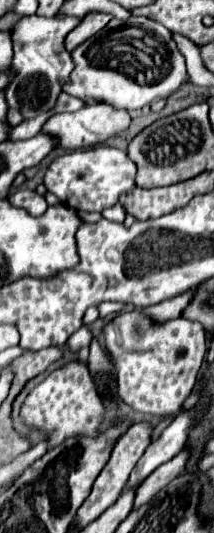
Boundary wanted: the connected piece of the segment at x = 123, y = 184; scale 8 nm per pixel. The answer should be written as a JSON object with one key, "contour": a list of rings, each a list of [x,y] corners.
{"contour":[[[97,146],[97,148],[81,148],[71,150],[57,156],[43,178],[43,184],[49,192],[53,192],[61,202],[65,202],[73,210],[87,210],[87,212],[103,212],[119,202],[123,192],[135,188],[135,172],[137,166],[129,160],[123,150],[111,146]]]}

